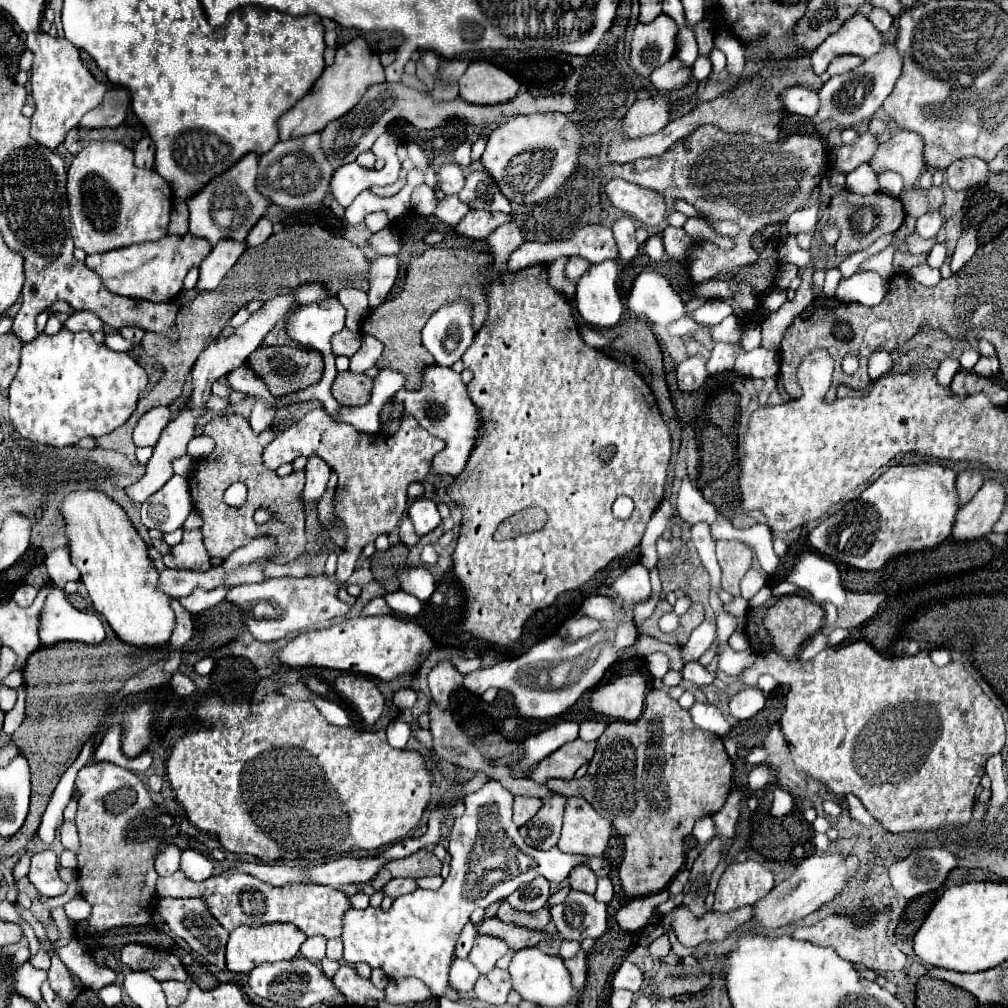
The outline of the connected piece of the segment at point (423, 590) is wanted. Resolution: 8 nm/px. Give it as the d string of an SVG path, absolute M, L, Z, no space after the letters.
M425 567L401 569L399 581L401 581L401 589L405 593L411 593L411 595L415 595L421 601L427 601L433 595L433 591L435 591L433 577L431 577L431 573Z

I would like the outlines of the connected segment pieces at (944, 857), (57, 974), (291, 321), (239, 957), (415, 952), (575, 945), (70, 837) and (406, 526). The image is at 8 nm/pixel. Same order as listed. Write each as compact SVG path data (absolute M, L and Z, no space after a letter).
M917 849L907 859L891 865L891 883L899 895L913 899L939 889L959 857L947 849Z
M55 953L51 955L51 967L47 971L49 975L49 983L51 989L59 995L59 997L68 1004L71 1004L79 993L79 983L73 979L71 971L63 965L63 961L59 957L55 957Z
M337 297L315 305L295 305L285 321L285 333L291 341L317 349L325 357L325 367L335 365L331 337L345 329L345 307Z
M273 923L263 927L237 927L227 943L227 969L233 973L249 973L255 965L275 963L293 959L299 953L301 943L305 941L305 933L295 929L291 923Z
M499 781L485 783L463 801L465 813L453 821L449 841L451 867L457 867L457 873L453 873L453 885L445 883L439 891L417 889L409 895L401 895L387 911L383 911L383 907L367 907L361 911L351 909L343 917L341 935L345 947L343 957L347 963L353 965L363 961L371 969L381 969L389 979L423 979L431 987L431 993L441 997L447 987L453 947L473 909L485 909L491 903L509 897L519 885L533 881L537 875L563 883L577 865L587 865L597 877L607 877L611 873L611 863L605 855L567 855L557 847L547 851L529 847L511 821L513 795L503 789Z
M563 940L559 949L559 955L563 959L574 957L580 948L581 948L581 945L577 941Z
M64 821L60 827L60 837L65 849L73 851L75 854L79 852L80 842L75 822Z
M409 517L401 519L401 523L399 523L399 537L401 537L401 543L407 545L407 547L413 547L413 545L419 543L419 535L415 533Z

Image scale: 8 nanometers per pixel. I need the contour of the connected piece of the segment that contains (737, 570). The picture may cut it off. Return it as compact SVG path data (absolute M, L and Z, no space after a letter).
M739 541L719 545L717 561L723 573L721 583L723 583L723 589L729 591L731 595L739 595L739 581L745 575L745 571L751 567L751 557L753 557L753 551L749 549L749 553L743 553Z

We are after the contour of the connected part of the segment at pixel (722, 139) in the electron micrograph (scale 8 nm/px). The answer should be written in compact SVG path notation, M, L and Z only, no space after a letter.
M701 125L687 139L675 143L659 157L641 157L623 165L601 167L601 199L609 203L605 183L621 177L641 187L657 189L663 197L683 199L713 219L735 221L743 227L735 239L733 251L723 251L709 241L701 241L691 249L691 281L707 279L751 265L759 253L751 245L751 237L771 223L785 223L789 215L803 209L827 171L825 147L817 135L791 135L791 139L769 143L749 133L723 133L713 125Z

